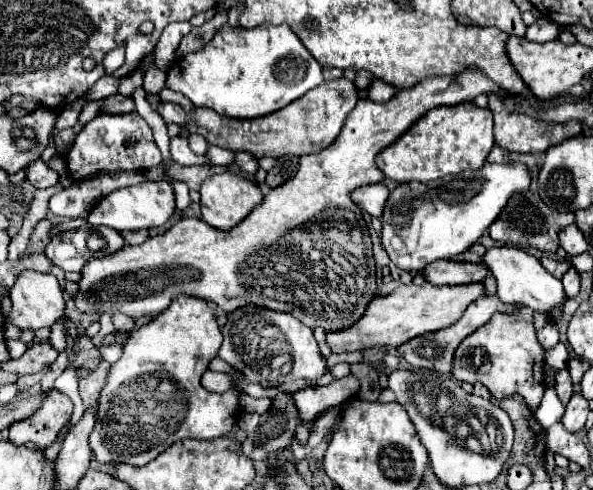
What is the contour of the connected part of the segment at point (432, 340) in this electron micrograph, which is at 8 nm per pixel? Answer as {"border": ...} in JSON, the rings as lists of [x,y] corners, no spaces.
{"border":[[[479,298],[465,310],[463,318],[457,324],[443,328],[439,332],[417,336],[407,344],[399,346],[397,352],[413,368],[425,368],[435,370],[439,374],[447,374],[451,370],[453,352],[459,346],[459,342],[483,324],[485,324],[485,298]]]}

